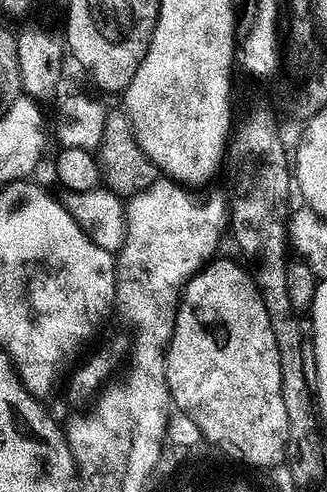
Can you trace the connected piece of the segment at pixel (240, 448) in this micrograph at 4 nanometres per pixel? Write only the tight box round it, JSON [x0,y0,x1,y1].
[164,256,288,464]

